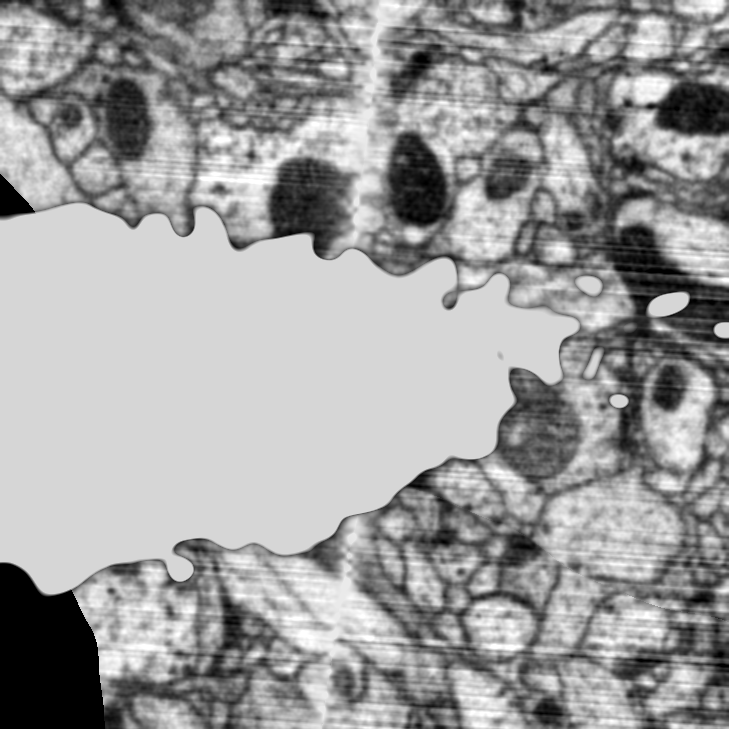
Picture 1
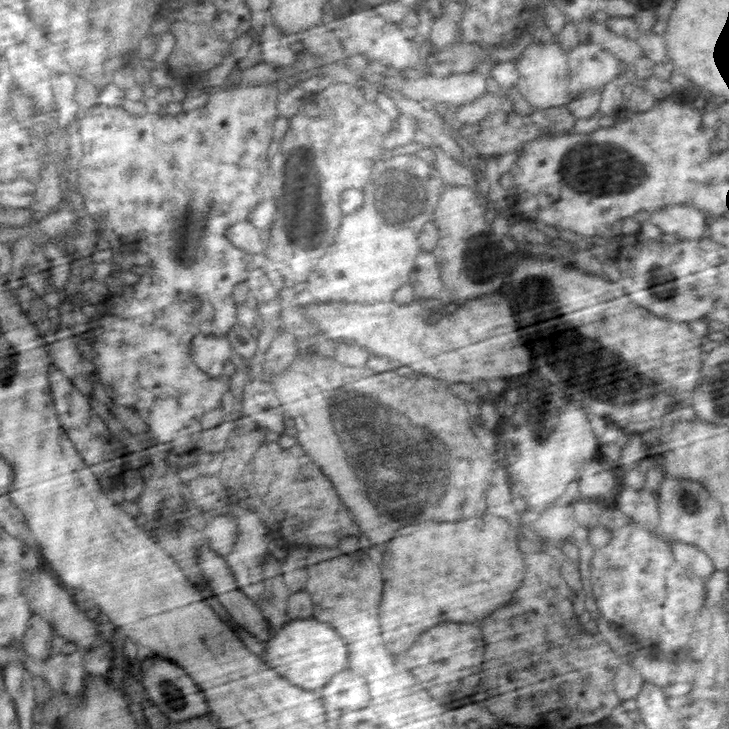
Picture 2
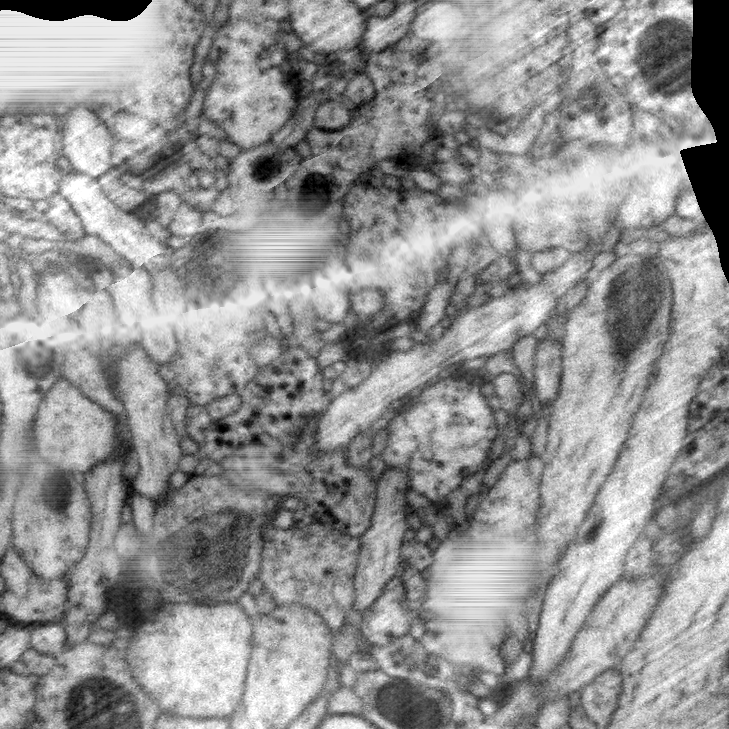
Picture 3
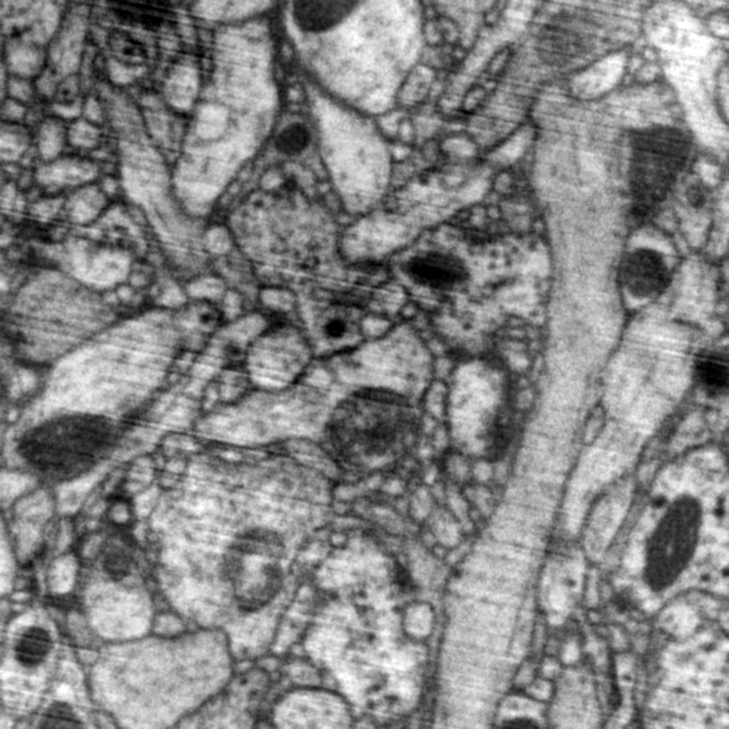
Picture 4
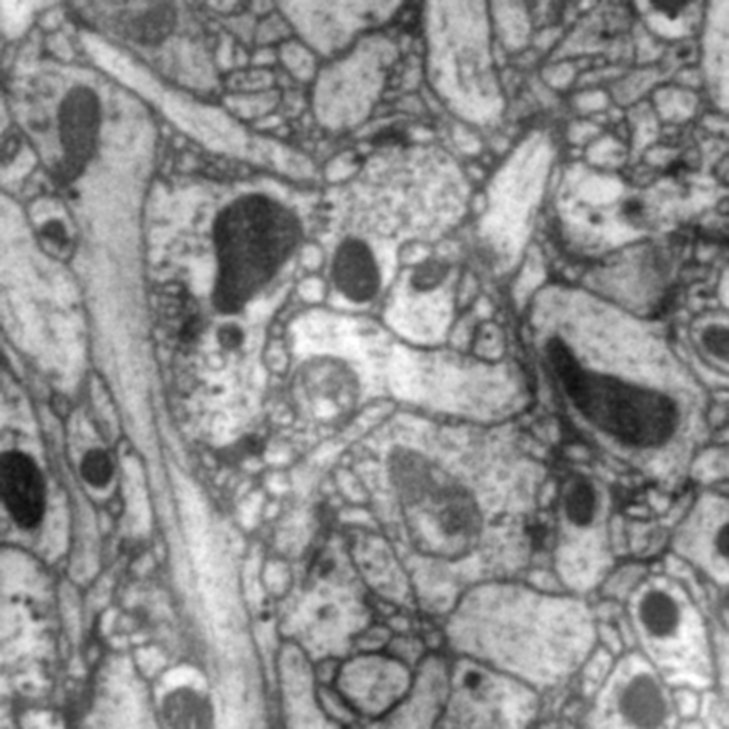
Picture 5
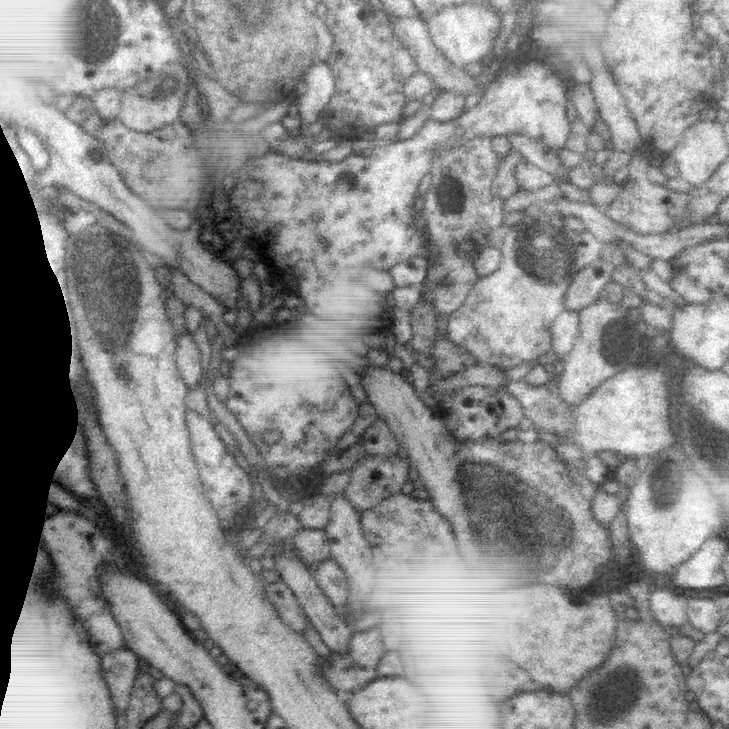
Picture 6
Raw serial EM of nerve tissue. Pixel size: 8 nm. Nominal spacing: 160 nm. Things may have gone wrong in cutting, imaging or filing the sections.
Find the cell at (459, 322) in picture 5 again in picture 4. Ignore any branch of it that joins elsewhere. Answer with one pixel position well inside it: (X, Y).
(232, 382)

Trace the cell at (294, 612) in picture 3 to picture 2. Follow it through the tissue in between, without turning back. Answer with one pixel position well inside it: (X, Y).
(347, 590)

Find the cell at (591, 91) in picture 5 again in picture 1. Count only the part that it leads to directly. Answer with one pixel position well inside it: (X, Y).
(565, 41)

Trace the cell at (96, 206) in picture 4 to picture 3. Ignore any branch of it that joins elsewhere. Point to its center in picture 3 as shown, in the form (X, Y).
(86, 143)

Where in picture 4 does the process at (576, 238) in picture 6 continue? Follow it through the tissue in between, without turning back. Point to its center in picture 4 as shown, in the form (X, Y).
(274, 362)

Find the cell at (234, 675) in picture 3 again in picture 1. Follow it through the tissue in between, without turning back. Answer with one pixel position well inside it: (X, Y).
(616, 528)

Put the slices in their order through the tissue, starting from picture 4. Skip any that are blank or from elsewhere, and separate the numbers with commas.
4, 5, 1, 2, 6, 3

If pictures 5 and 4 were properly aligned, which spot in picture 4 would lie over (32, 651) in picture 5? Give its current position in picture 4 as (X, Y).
(667, 686)

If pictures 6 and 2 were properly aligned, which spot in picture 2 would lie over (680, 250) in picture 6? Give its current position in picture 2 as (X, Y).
(530, 164)

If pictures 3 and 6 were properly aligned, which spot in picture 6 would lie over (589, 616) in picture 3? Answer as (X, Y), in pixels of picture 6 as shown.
(133, 573)

